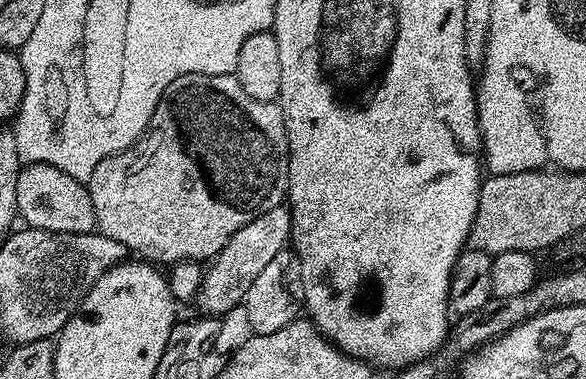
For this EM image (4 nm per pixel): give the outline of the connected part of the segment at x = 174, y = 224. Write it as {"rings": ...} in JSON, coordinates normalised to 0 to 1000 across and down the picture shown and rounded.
{"rings":[[[317,193],[288,230],[275,251],[268,282],[261,282],[261,303],[251,327],[251,343],[235,361],[227,380],[196,404],[191,414],[172,420],[159,451],[154,478],[147,480],[152,515],[159,525],[159,557],[162,559],[162,604],[177,615],[186,631],[200,631],[220,662],[230,657],[239,681],[258,694],[280,689],[285,704],[302,689],[338,689],[341,694],[358,691],[384,652],[394,623],[403,615],[418,588],[439,578],[452,557],[485,538],[490,515],[490,438],[486,406],[490,398],[490,348],[483,325],[483,290],[469,266],[447,266],[418,251],[418,237],[403,208],[399,193]]]}

